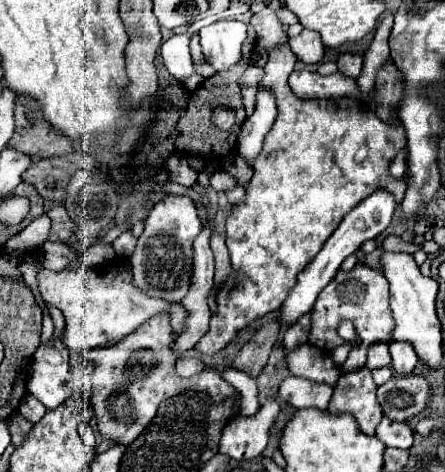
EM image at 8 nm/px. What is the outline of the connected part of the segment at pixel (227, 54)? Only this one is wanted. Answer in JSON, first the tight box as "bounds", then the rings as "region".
{"bounds":[199,19,247,71],"region":[[[221,19],[199,29],[205,61],[215,71],[225,71],[241,61],[241,45],[245,37],[247,25],[233,19]]]}

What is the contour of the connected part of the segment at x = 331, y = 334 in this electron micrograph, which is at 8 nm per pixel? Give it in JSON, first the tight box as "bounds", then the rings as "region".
{"bounds":[309,263,393,371],"region":[[[363,263],[355,265],[351,271],[339,271],[333,281],[321,291],[313,311],[311,311],[311,333],[309,343],[319,347],[321,351],[333,351],[343,345],[343,339],[337,335],[337,325],[349,319],[361,339],[361,347],[353,347],[347,361],[343,363],[343,371],[355,371],[359,365],[365,365],[365,347],[375,341],[391,341],[393,317],[389,311],[389,283],[381,271],[375,271]]]}

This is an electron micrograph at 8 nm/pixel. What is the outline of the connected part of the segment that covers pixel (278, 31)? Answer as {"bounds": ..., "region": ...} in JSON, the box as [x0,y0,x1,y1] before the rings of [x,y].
{"bounds":[251,1,287,51],"region":[[[273,1],[271,5],[267,5],[261,13],[253,15],[251,25],[257,31],[257,43],[265,49],[265,51],[273,51],[275,47],[281,47],[283,43],[287,43],[287,33],[283,31],[275,11],[277,11],[279,3]]]}

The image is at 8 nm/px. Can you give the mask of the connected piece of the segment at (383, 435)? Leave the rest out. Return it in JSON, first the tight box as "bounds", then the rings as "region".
{"bounds":[377,417,413,449],"region":[[[383,417],[377,425],[377,439],[381,439],[387,447],[409,449],[413,445],[413,431],[407,423],[397,423],[389,417]]]}

